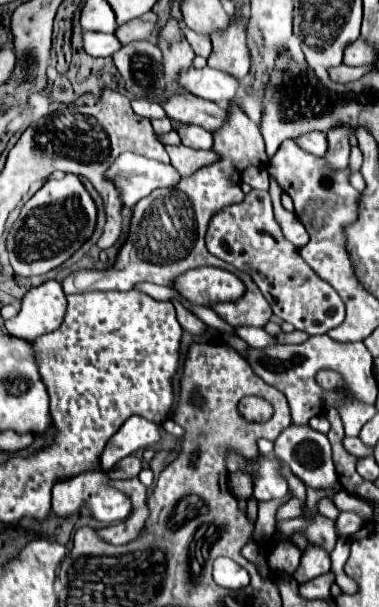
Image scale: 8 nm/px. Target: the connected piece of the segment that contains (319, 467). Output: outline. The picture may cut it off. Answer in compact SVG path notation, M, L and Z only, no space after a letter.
M290 425L280 433L280 437L274 443L274 453L278 459L282 459L292 473L312 489L334 489L336 487L336 469L332 463L332 449L328 443L328 437L314 431L308 425Z

